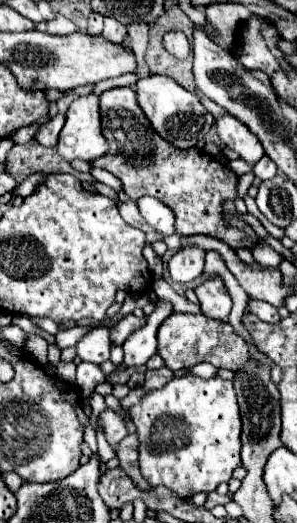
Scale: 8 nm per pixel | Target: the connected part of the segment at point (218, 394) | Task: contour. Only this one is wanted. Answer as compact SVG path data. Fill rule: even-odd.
M186 374L182 378L172 378L166 386L150 390L142 396L138 404L130 408L130 418L136 424L136 434L140 440L140 470L142 476L152 486L166 486L176 496L188 500L198 492L214 492L220 482L228 482L232 470L242 464L240 460L240 414L236 404L234 386L230 380L210 378L202 380L198 376Z

